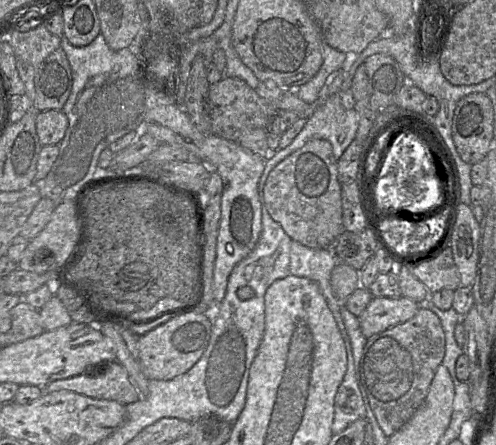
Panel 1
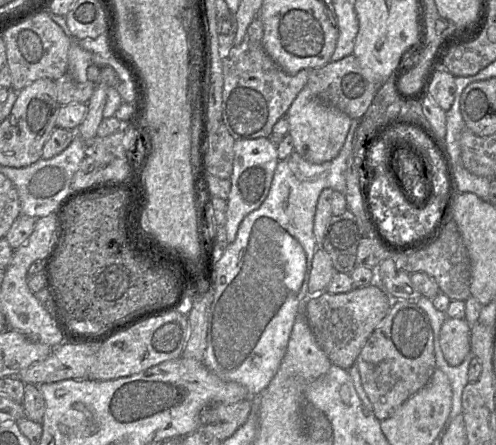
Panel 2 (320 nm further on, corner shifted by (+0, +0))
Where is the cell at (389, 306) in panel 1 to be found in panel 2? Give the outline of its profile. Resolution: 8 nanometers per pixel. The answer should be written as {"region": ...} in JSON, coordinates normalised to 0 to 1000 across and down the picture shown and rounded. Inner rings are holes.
{"region":[[[762,634],[714,647],[700,658],[667,661],[655,654],[633,661],[641,665],[625,672],[617,685],[623,735],[667,816],[702,831],[716,818],[742,760],[782,706],[792,672]]]}

